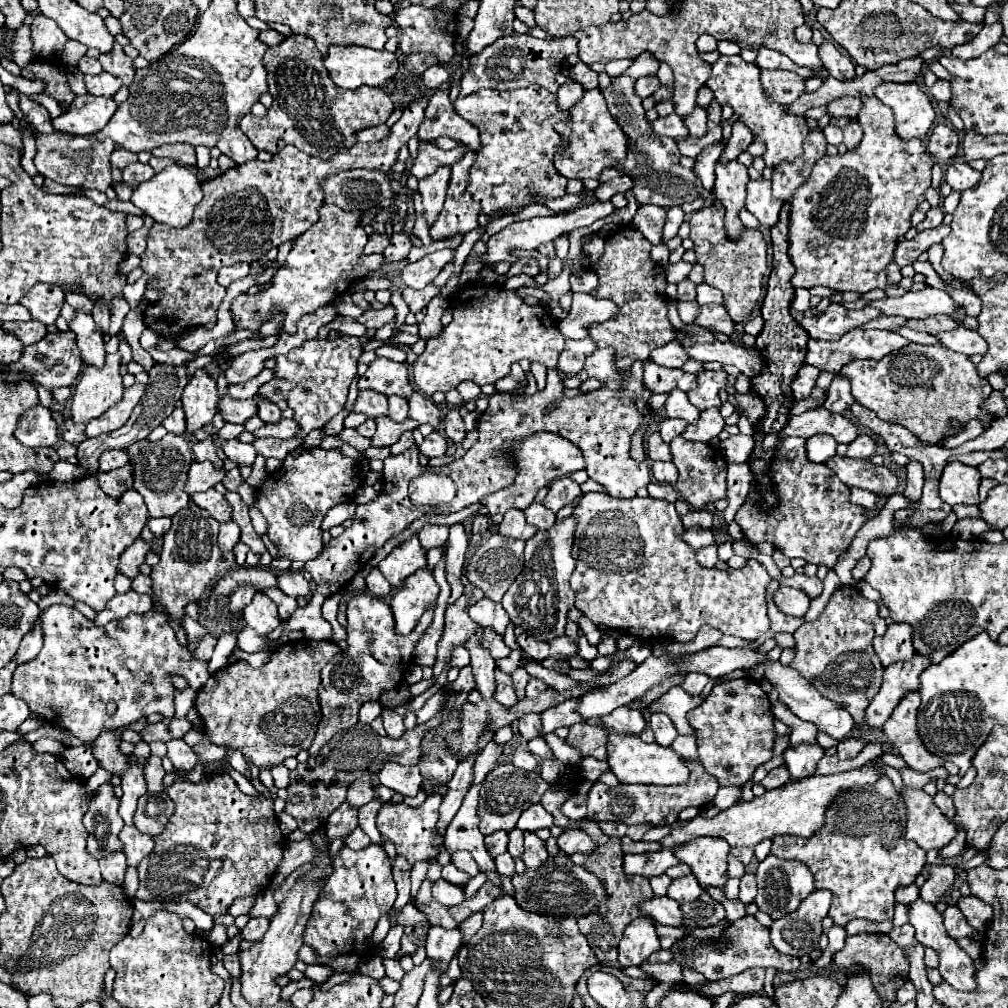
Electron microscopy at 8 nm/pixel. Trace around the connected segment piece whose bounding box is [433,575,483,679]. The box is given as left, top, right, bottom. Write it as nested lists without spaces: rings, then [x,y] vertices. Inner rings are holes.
[[[465,575],[461,577],[461,583],[465,585],[463,597],[459,597],[453,605],[447,605],[447,611],[445,611],[443,637],[437,643],[437,659],[433,665],[433,677],[435,679],[441,675],[441,671],[445,671],[449,667],[453,649],[465,645],[465,641],[469,637],[473,637],[473,633],[477,633],[477,625],[469,619],[467,609],[483,597],[483,591],[477,589],[475,585],[471,585]]]

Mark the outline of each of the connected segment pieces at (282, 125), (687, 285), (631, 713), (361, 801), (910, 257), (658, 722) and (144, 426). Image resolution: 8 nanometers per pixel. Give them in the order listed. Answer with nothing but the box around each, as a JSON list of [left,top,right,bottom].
[[241,35,395,159],[677,279,695,301],[601,707,645,735],[347,775,373,807],[895,225,951,267],[649,713,679,747],[77,363,189,475]]

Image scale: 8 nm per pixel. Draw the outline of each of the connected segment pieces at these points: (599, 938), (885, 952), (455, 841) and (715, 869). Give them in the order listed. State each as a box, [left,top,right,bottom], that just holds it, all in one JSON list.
[[571,839,653,961],[833,933,909,1003],[437,785,499,883],[673,837,729,887]]

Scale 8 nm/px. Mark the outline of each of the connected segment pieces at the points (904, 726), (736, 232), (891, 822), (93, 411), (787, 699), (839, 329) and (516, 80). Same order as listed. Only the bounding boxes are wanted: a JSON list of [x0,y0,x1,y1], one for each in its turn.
[[883,691,945,771],[715,161,749,239],[771,777,925,927],[71,353,123,423],[765,661,855,741],[801,303,881,341],[461,33,577,95]]

